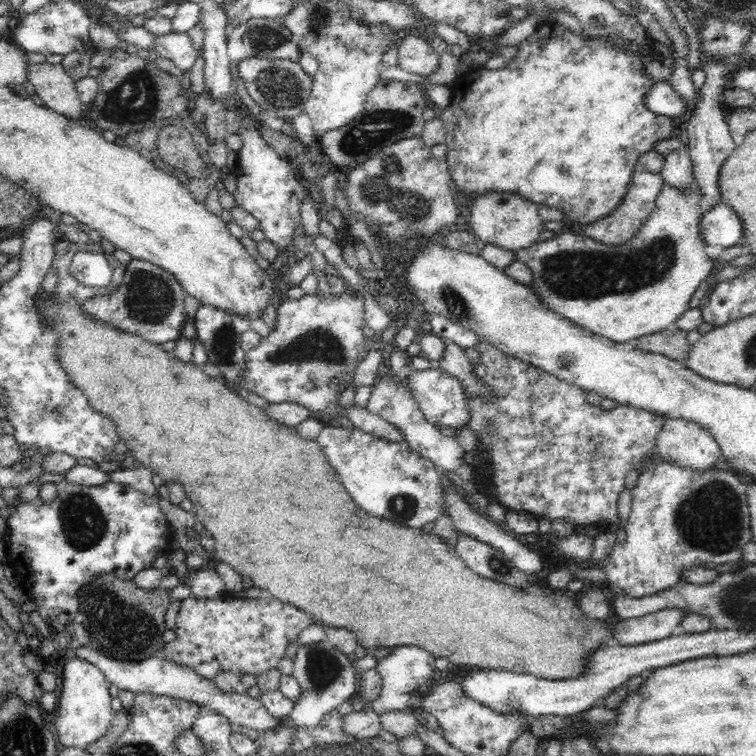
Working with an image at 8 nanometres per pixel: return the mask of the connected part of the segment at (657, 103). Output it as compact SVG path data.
M667 80L653 84L652 90L646 94L644 102L654 113L666 117L680 116L690 110L686 101L672 88Z

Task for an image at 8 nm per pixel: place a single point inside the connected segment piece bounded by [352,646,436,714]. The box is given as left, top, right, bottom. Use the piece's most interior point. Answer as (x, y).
(406, 669)

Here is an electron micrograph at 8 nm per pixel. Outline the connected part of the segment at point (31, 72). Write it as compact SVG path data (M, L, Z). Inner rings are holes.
M28 62L27 81L34 85L35 94L42 98L46 108L67 118L80 118L84 104L79 99L75 80L60 63Z

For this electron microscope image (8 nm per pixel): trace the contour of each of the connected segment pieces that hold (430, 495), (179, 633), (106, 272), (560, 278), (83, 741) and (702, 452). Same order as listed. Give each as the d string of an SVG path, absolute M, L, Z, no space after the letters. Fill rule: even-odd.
M327 422L316 441L341 476L352 500L370 512L370 516L384 516L402 526L421 529L424 524L446 515L446 493L438 468L405 440L387 441L356 428L342 428Z
M189 596L180 601L176 618L176 638L164 643L164 659L178 661L179 664L193 666L198 674L213 680L221 671L230 671L240 677L245 674L258 677L268 670L276 669L278 663L286 657L286 648L297 640L298 634L310 624L316 622L311 614L302 609L276 600L270 596L244 598L212 598L212 600Z
M78 252L73 257L70 273L81 285L97 289L110 284L112 269L104 255Z
M694 179L694 184L690 188L688 194L683 194L679 192L676 188L670 186L670 184L665 184L662 188L661 194L656 199L655 208L652 213L648 216L644 225L642 225L638 232L636 232L634 237L630 241L627 241L624 246L609 246L600 241L593 240L592 238L587 238L582 236L582 234L572 234L570 232L564 232L557 235L551 240L545 240L543 242L535 243L529 248L524 248L516 252L516 258L527 264L529 270L531 270L533 281L530 286L537 291L537 295L541 297L546 305L554 312L560 314L560 317L566 317L568 321L574 322L574 325L582 326L590 332L597 333L598 336L609 337L610 340L620 341L622 343L628 343L632 338L638 338L641 336L646 336L660 332L661 330L673 328L674 323L686 310L689 310L690 298L696 288L701 286L707 280L710 280L712 276L712 262L710 258L706 256L704 252L704 242L700 238L701 231L701 221L700 217L703 216L704 212L701 208L702 195L698 191L697 180Z
M83 658L68 659L64 664L64 692L56 708L58 714L54 716L54 728L60 744L68 748L85 749L108 731L114 714L110 686L105 674L92 661Z
M666 417L656 436L658 455L674 465L715 468L721 446L708 429L684 417Z

